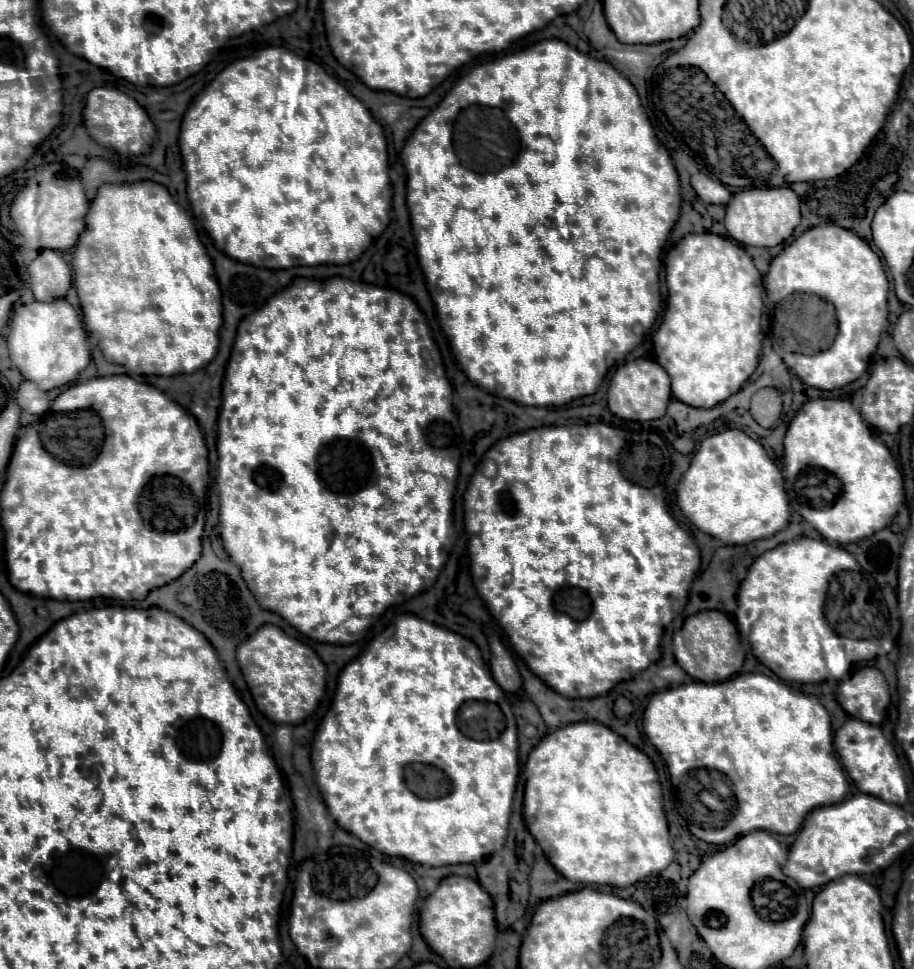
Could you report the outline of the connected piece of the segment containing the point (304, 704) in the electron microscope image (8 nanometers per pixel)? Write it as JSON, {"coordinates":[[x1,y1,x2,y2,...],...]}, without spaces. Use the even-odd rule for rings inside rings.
{"coordinates":[[260,626,246,642,238,646,236,658,242,674,246,674,246,684,258,710,272,722,300,724,318,706,326,684,326,666,310,646,290,638,278,626]]}

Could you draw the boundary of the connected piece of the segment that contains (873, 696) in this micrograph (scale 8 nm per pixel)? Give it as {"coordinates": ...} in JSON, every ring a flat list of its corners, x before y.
{"coordinates":[[864,666,848,676,836,692,838,704,854,718,880,725,886,706,890,705,888,684,882,672,874,666]]}

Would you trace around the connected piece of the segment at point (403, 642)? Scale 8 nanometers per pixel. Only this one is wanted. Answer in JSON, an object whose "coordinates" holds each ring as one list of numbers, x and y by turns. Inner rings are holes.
{"coordinates":[[405,613,397,615,391,624,378,634,370,646,358,657,352,660,338,678,338,688,332,702,332,710,323,718,314,742,312,742,312,766,316,775,316,782,328,812,334,816,336,824,354,836,358,836,364,844,388,854,388,856,400,856,410,862,418,862,424,866,444,866,444,864,468,864,478,862,492,852,502,850,506,834,508,834,508,820,512,812,512,796,516,790,518,780,518,738,516,738,516,722,512,716,510,702,504,694,504,690,492,680,490,670,486,668,480,650,476,644,456,632,450,632,442,626,430,624,414,614],[412,762,422,762,440,768,448,774,452,792,444,798,424,800,418,798,414,792,408,790,404,782,404,766]]}

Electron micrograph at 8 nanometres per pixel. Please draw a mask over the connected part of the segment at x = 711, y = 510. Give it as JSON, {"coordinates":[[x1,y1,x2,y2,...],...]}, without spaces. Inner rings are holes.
{"coordinates":[[726,430,702,440,688,472,678,484,676,496,684,516,724,544,748,544,770,538,786,528,790,520,784,478,778,466,768,458,762,444,742,430]]}

